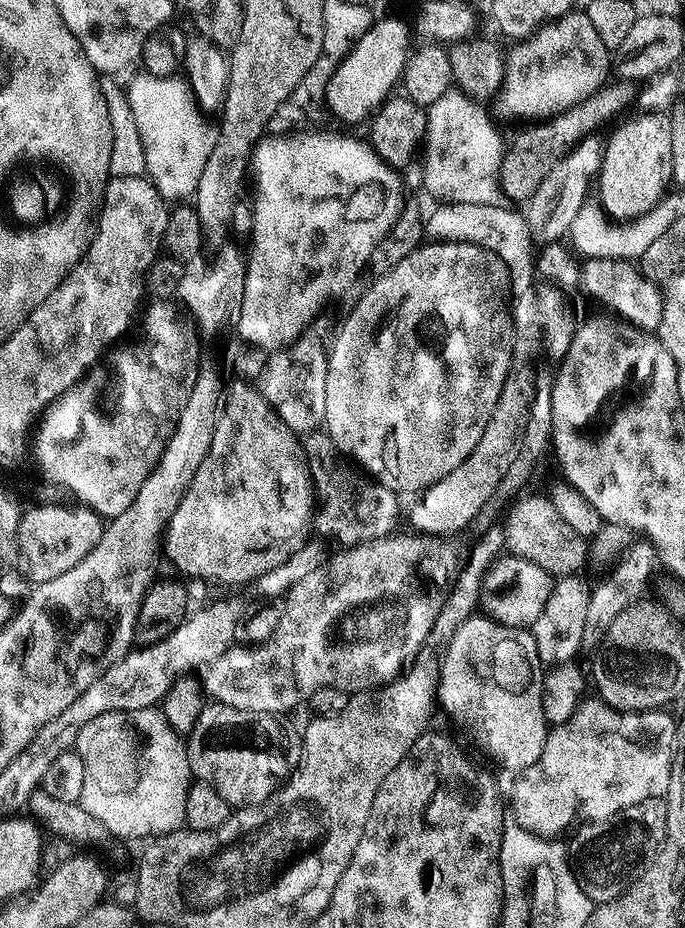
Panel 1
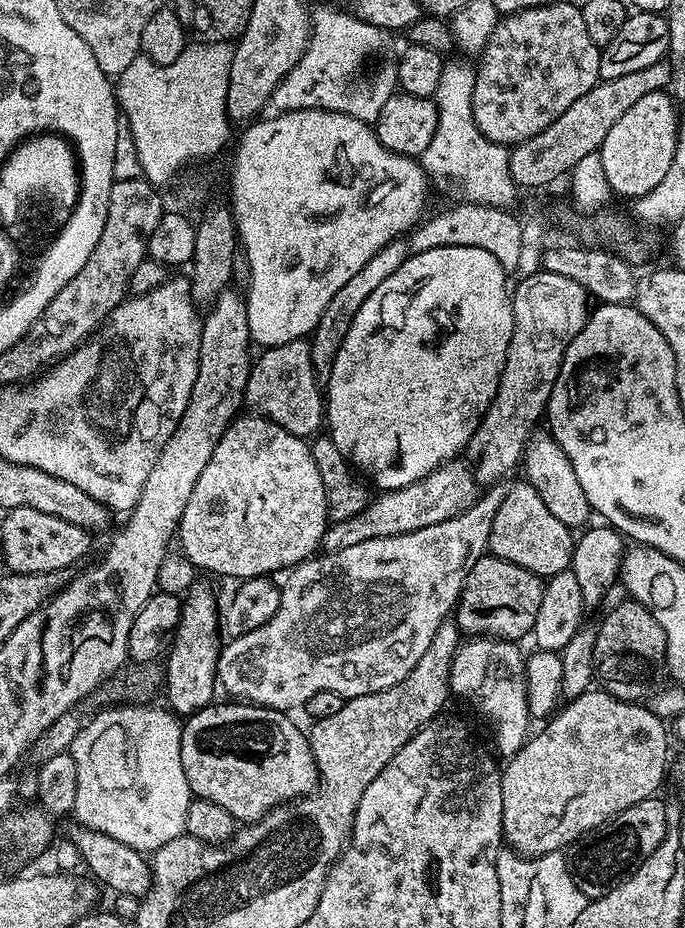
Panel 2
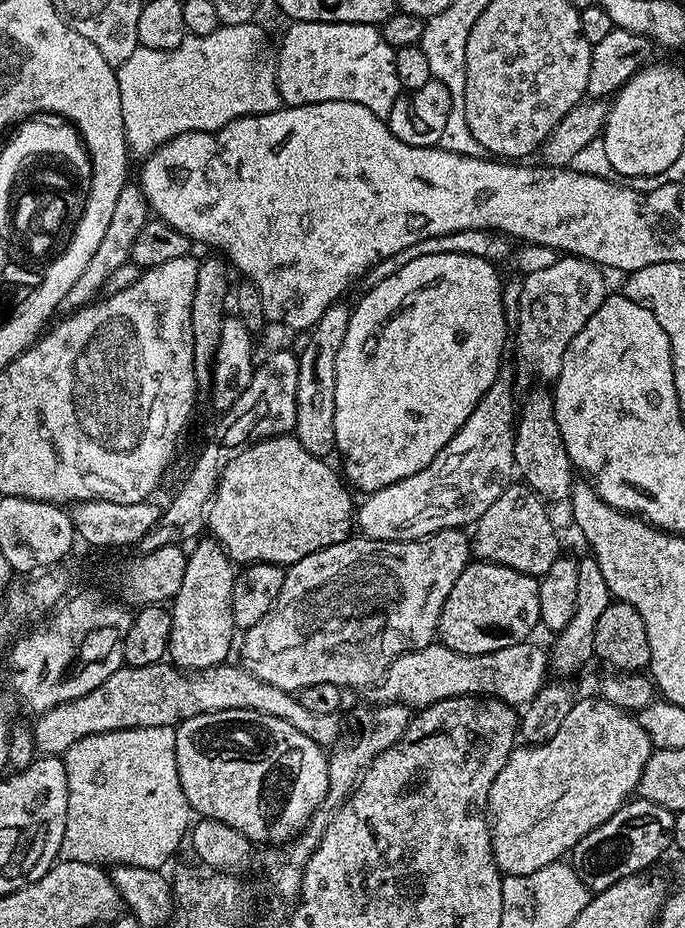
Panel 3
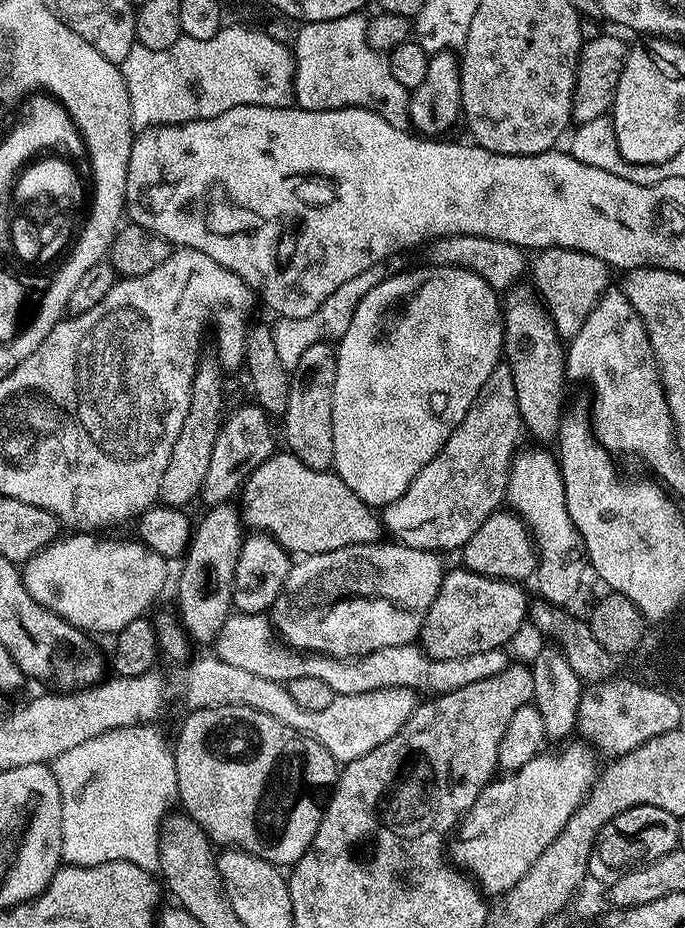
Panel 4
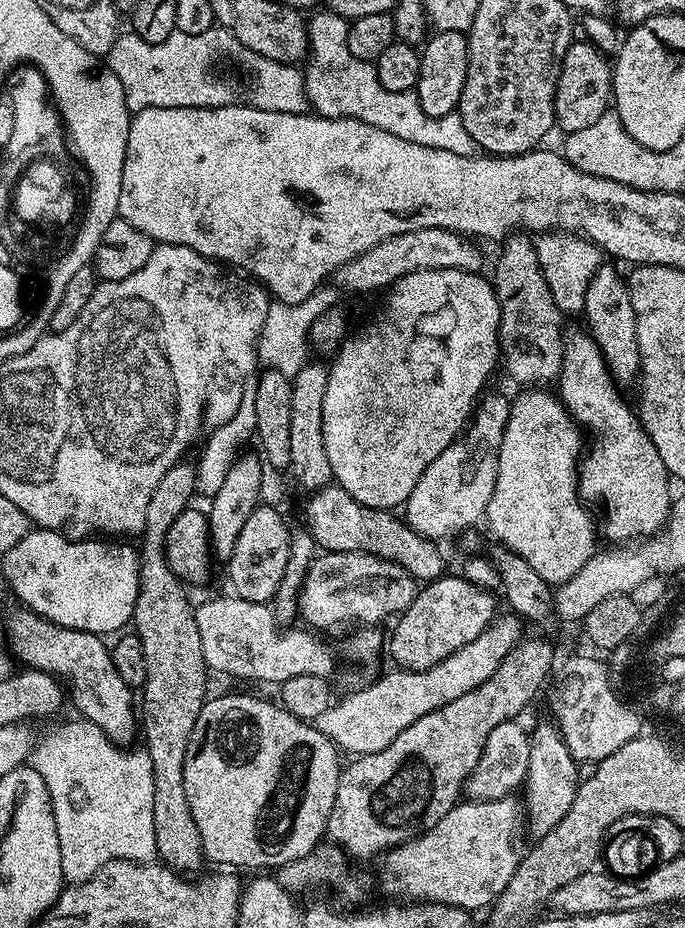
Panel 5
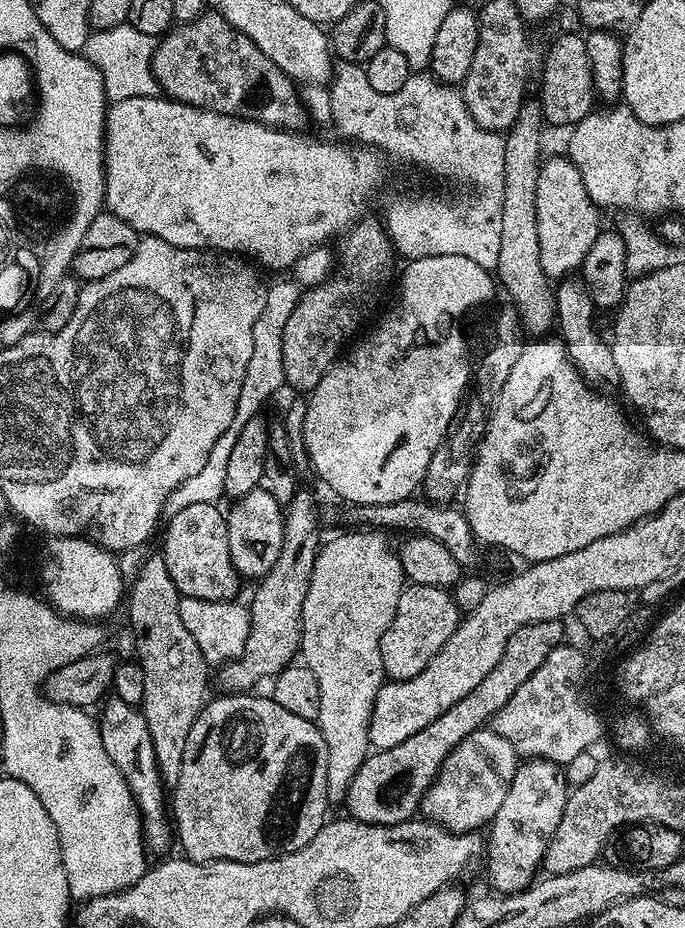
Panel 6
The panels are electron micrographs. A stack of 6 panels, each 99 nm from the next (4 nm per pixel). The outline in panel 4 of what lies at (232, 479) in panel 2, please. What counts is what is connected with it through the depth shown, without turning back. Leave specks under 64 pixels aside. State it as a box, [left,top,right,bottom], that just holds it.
[238,450,382,557]

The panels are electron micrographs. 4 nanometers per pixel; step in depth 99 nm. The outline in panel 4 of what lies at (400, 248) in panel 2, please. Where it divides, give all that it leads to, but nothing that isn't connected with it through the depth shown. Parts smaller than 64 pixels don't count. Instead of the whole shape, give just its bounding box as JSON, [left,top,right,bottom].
[282,339,338,471]

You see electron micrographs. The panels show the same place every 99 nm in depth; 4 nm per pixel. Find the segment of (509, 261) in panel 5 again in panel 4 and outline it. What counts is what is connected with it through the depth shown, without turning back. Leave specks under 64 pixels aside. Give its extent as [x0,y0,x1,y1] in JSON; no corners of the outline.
[502,284,567,444]

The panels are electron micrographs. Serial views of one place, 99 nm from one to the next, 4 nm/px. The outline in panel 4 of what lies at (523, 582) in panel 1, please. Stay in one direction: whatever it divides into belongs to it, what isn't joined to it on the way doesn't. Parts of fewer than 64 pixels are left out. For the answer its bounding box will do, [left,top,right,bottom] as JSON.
[418,566,530,660]

